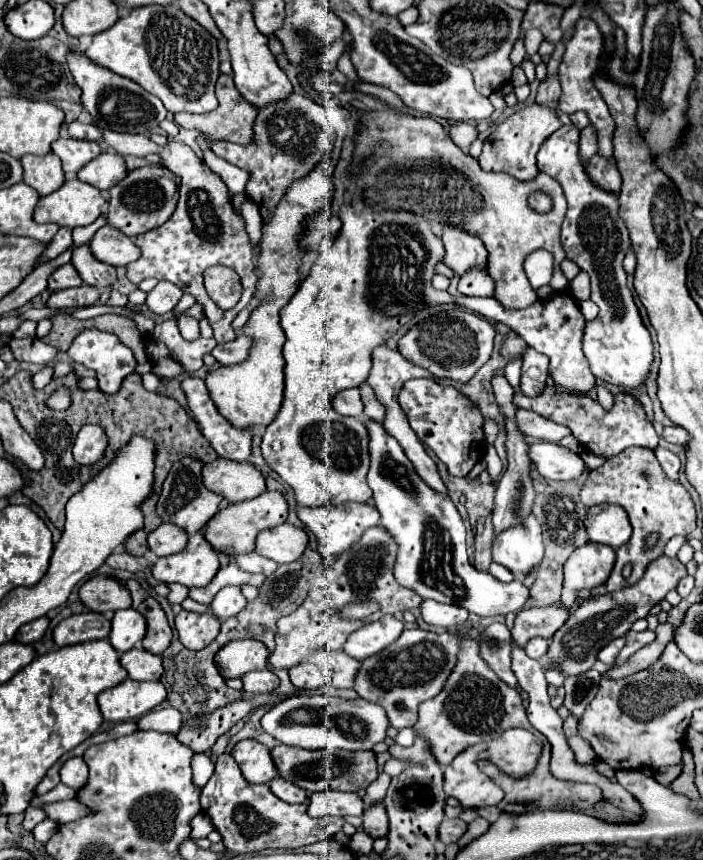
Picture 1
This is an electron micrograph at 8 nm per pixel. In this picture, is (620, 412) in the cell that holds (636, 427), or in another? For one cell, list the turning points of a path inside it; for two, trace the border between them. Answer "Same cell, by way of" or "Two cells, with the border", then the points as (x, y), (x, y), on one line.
Same cell, by way of (631, 416)

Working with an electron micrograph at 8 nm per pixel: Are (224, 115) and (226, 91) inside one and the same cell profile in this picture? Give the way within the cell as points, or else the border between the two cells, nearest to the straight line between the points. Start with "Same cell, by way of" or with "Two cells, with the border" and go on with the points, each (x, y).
Same cell, by way of (227, 103)

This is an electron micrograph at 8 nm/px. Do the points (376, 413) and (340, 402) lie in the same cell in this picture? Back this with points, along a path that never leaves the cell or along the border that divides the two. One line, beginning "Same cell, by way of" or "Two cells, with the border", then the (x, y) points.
Two cells, with the border (358, 387), (364, 405), (364, 418)

